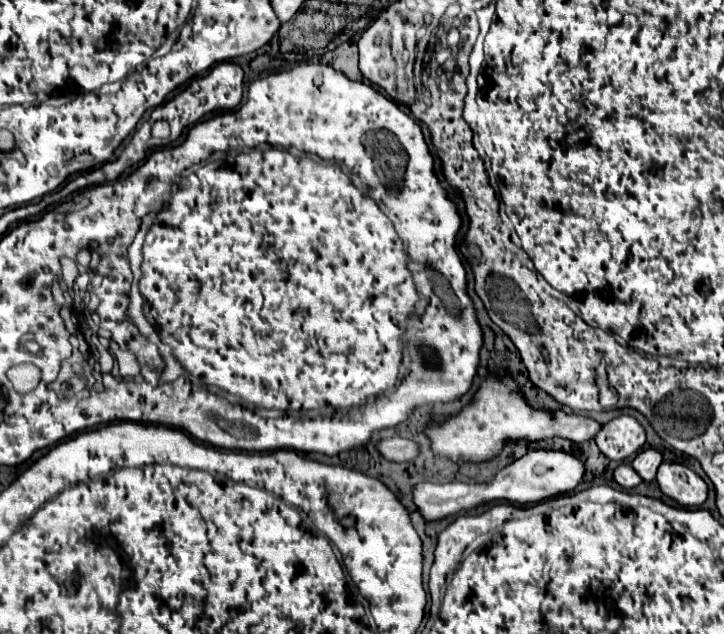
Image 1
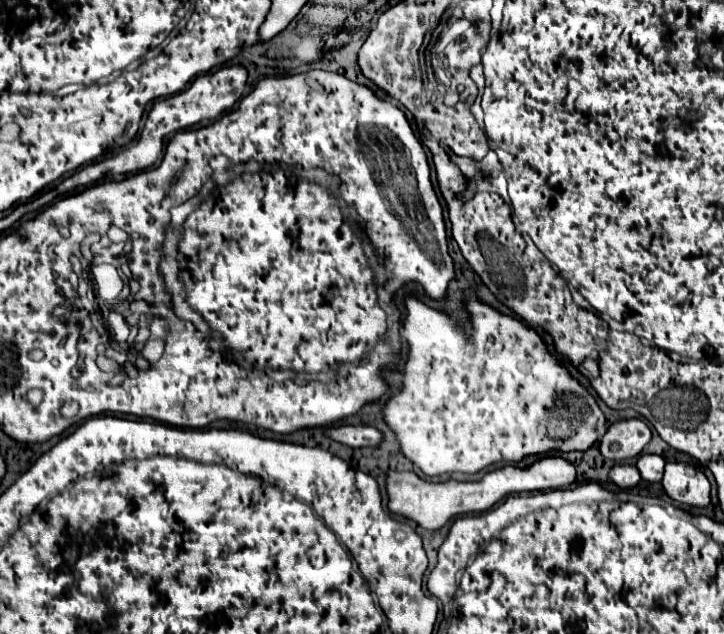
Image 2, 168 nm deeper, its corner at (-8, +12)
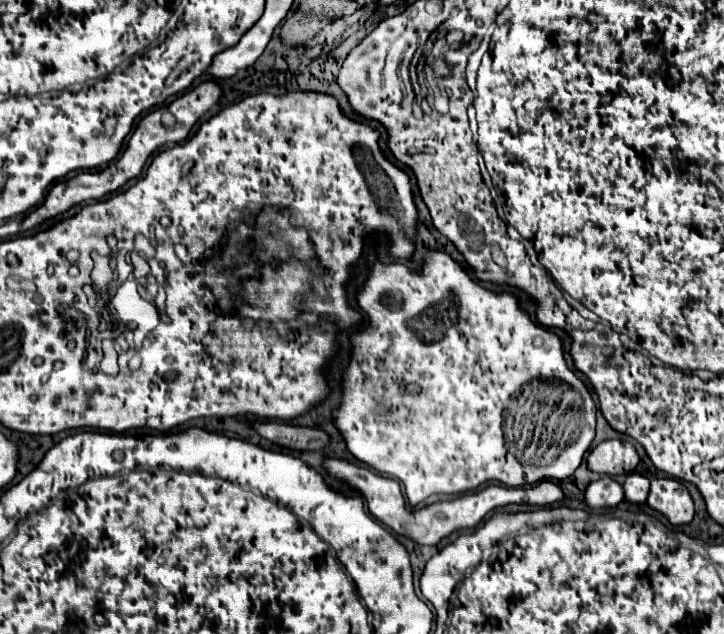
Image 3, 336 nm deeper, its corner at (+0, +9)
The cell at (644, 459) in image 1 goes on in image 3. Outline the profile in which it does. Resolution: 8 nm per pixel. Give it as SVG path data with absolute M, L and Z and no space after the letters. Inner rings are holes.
M628 473L626 481L624 481L624 495L626 501L630 503L644 503L648 497L648 487L650 487L650 479L642 473Z

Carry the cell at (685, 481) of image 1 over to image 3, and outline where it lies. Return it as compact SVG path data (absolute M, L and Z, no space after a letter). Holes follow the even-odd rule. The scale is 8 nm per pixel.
M654 477L650 485L648 505L668 517L672 525L690 523L694 517L694 501L684 481L674 477Z

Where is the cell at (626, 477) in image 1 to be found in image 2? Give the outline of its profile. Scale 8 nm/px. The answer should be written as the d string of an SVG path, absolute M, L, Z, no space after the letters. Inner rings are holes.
M616 464L610 470L608 480L612 484L616 484L618 488L628 490L628 488L634 488L640 482L640 474L636 472L636 466L632 466L632 464Z

